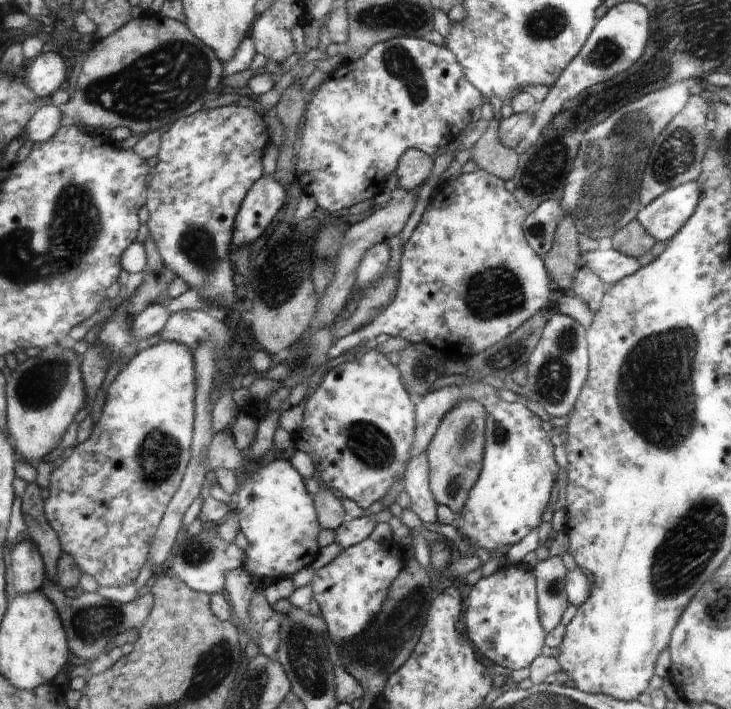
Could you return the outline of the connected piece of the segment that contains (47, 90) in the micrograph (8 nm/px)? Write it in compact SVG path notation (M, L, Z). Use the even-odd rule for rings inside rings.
M48 51L37 56L27 68L27 74L27 85L35 95L40 95L42 99L49 99L50 94L56 92L66 80L66 66L58 54Z

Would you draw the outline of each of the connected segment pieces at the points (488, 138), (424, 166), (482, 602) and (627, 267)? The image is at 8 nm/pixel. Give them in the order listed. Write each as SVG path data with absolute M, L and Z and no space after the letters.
M498 119L489 120L486 133L472 147L474 161L480 169L500 177L502 180L513 180L517 171L519 154L510 147L504 146L499 139Z
M408 149L403 152L396 168L399 188L405 191L417 191L430 177L434 166L434 158L418 149Z
M523 561L502 567L482 577L471 587L465 610L465 632L477 651L493 664L513 671L526 668L540 654L544 631L540 626L539 602L534 568Z
M612 248L582 252L581 261L590 270L593 270L602 279L602 282L610 286L634 274L641 267L638 259Z

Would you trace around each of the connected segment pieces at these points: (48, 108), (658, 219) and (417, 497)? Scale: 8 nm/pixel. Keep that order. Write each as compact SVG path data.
M48 101L31 116L24 139L32 143L49 141L65 124L62 108Z
M692 181L663 192L658 199L641 208L636 219L656 240L666 242L694 214L700 199L700 189Z
M427 448L422 449L411 458L407 464L403 490L410 496L410 510L422 522L436 522L436 509L439 505L429 487L430 480L429 458Z

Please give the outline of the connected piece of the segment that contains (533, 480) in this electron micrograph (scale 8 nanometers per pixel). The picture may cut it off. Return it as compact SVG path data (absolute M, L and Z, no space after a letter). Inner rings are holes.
M500 400L495 405L494 410L487 418L487 448L483 456L482 472L474 486L472 492L469 493L469 498L465 504L465 508L460 512L464 525L458 529L467 539L474 542L479 548L481 555L484 557L491 554L493 550L502 546L512 546L520 542L522 538L528 536L532 530L538 530L540 524L544 524L544 512L548 512L548 504L552 504L552 492L556 492L556 480L560 480L560 456L556 456L556 441L557 437L549 431L550 426L544 421L544 416L538 416L532 412L532 408L528 408L528 404L524 401L511 403Z

